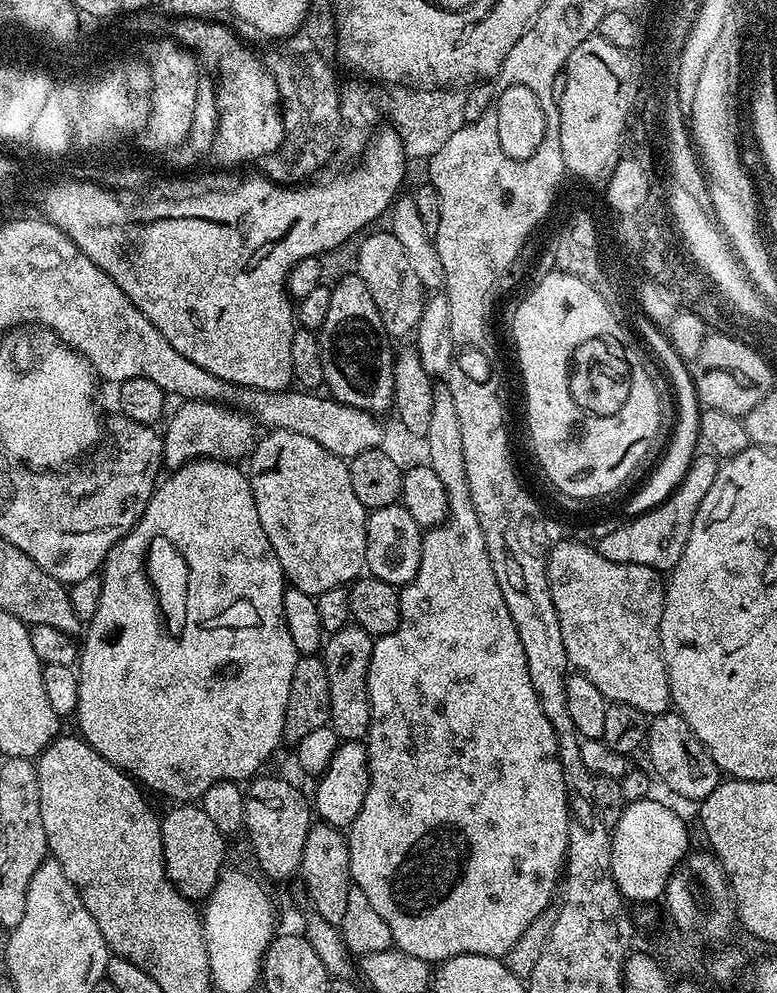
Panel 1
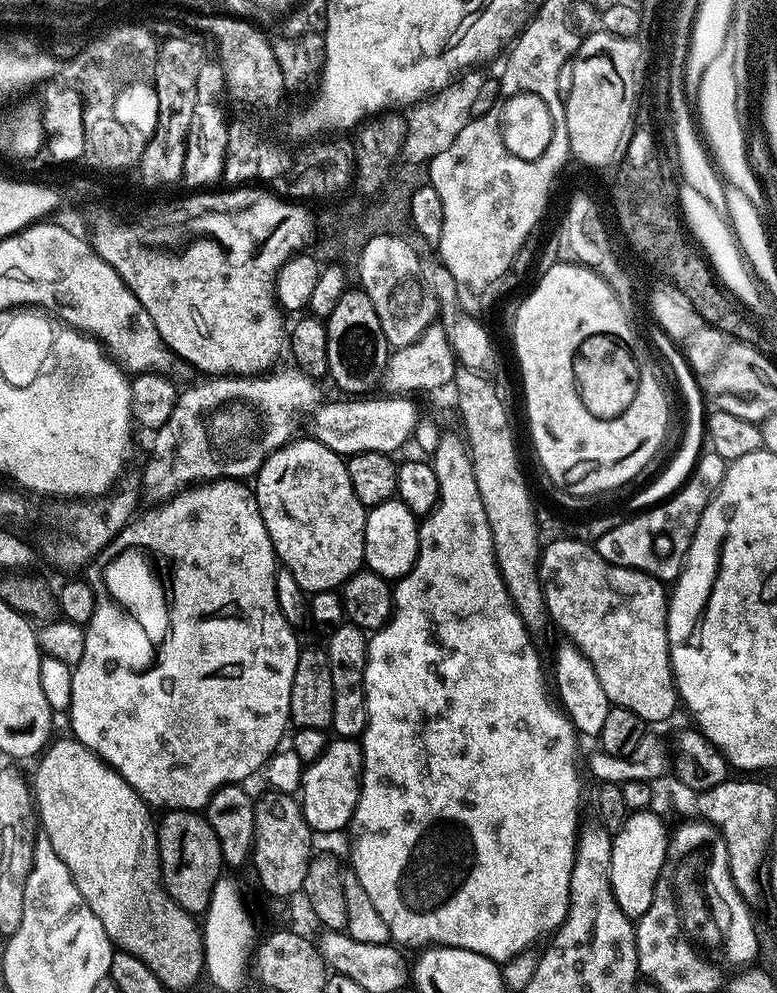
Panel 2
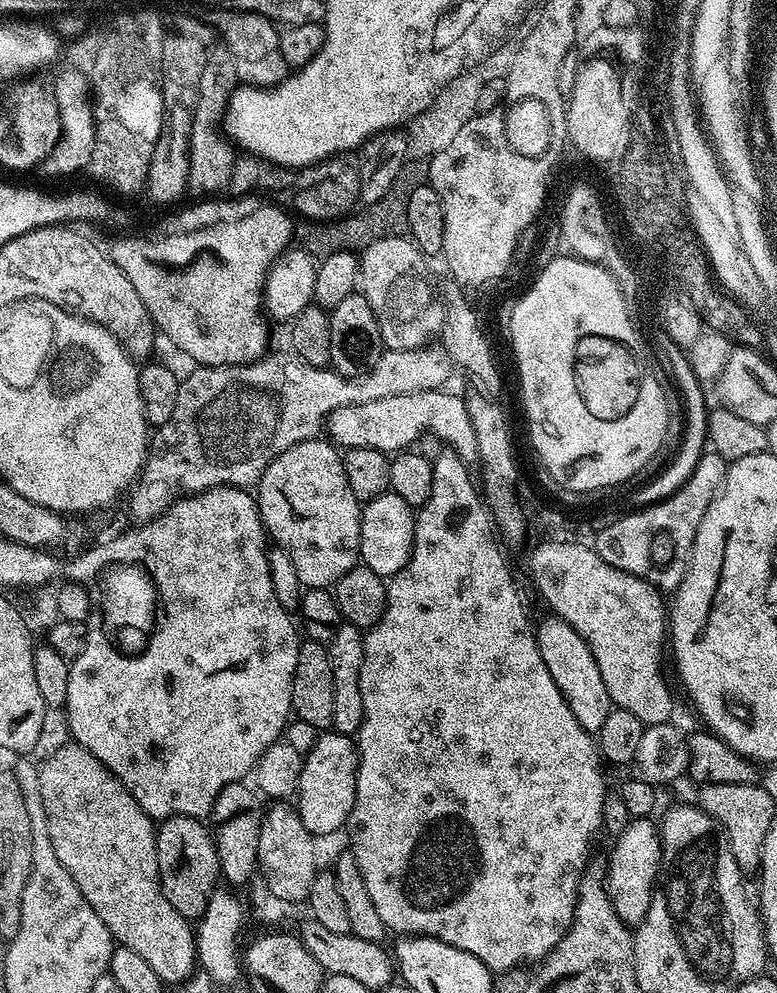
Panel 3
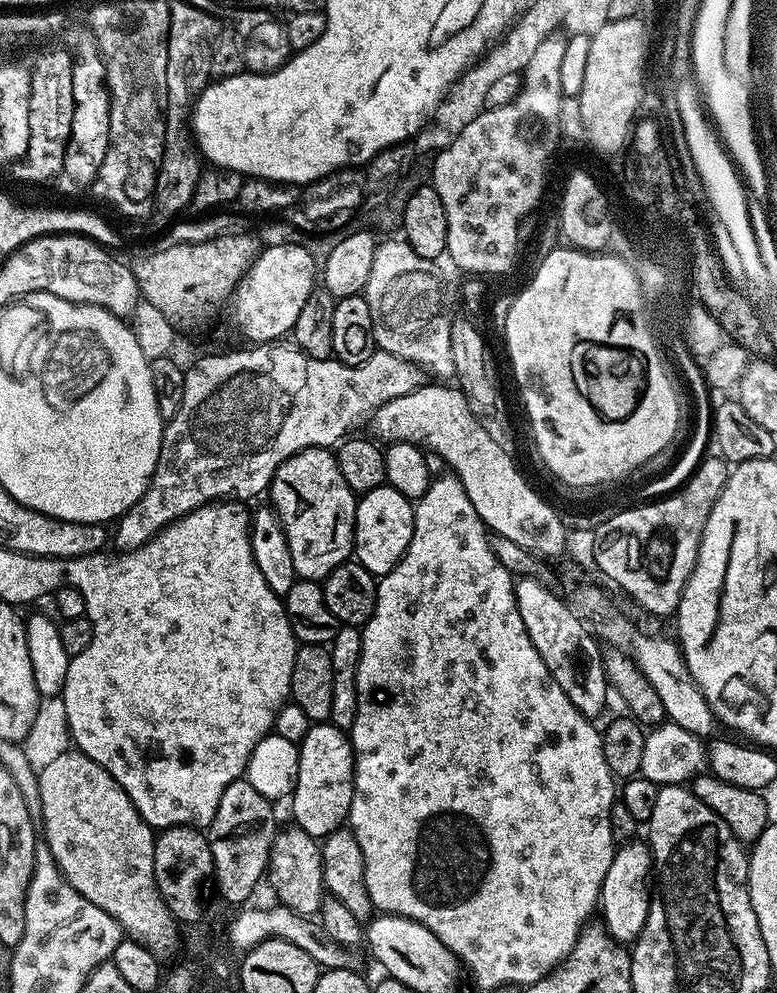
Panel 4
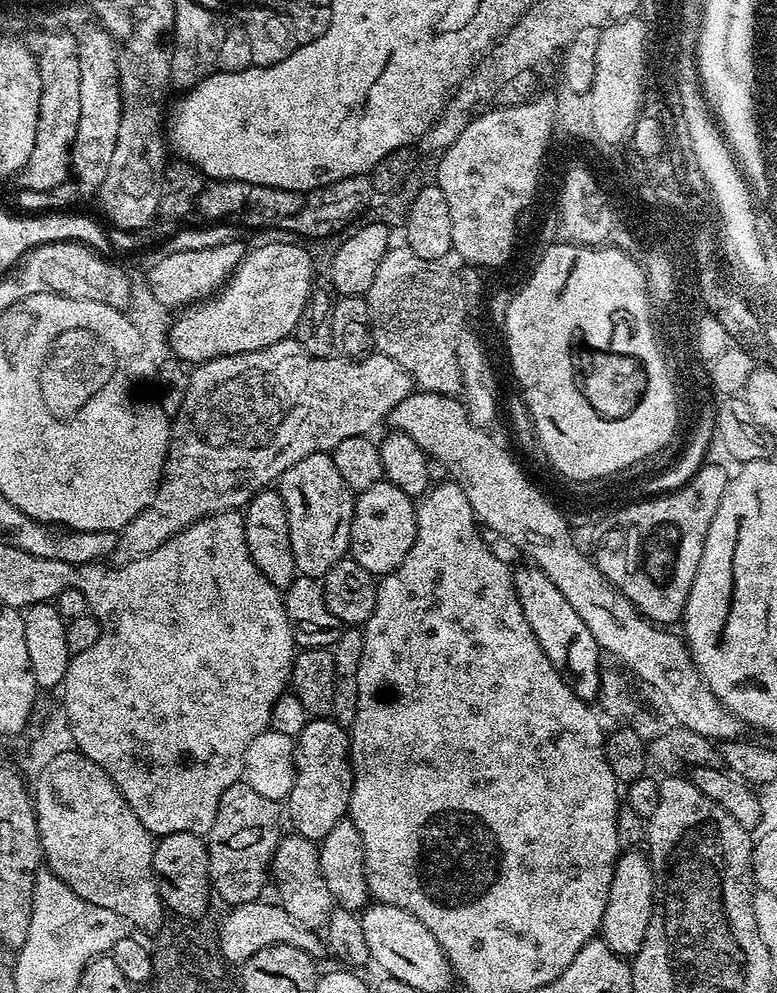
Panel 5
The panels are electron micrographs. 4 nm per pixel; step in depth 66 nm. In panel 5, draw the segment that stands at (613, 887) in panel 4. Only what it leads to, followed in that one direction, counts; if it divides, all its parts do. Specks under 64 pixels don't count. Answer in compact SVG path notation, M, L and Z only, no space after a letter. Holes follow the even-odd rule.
M628 850L617 859L608 891L608 905L600 923L602 939L608 948L625 958L635 956L646 938L646 926L652 917L652 889L654 873L651 863L643 851Z

